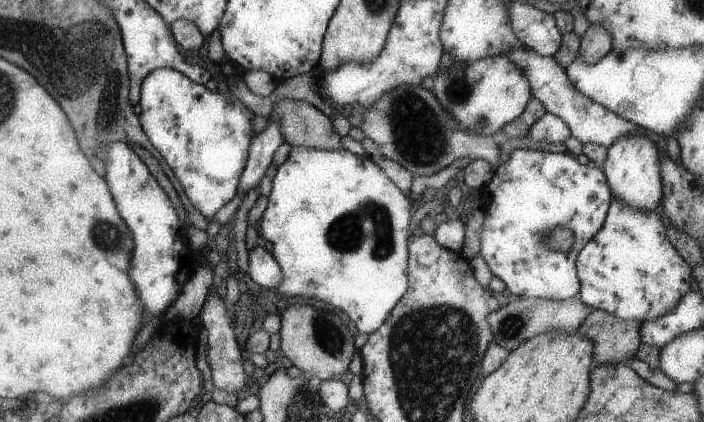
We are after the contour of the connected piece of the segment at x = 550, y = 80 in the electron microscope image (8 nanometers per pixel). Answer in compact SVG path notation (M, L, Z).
M522 46L513 48L506 56L514 61L517 67L523 70L528 77L531 93L542 101L548 113L555 114L566 121L571 135L581 140L583 144L596 143L609 149L620 137L627 135L638 135L641 129L632 121L623 119L613 110L594 102L591 98L584 96L569 80L567 72L553 57L543 57L528 48Z

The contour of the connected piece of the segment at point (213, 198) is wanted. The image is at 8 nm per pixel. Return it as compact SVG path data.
M168 67L157 68L147 74L139 92L137 108L146 136L173 170L194 208L211 219L232 200L238 189L241 172L247 163L250 141L255 135L250 124L250 110L240 101L231 102L219 91L211 92L204 85L192 82L185 74Z

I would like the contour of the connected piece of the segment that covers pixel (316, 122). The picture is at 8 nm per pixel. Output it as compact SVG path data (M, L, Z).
M285 99L276 103L273 114L279 118L283 140L292 147L312 147L327 151L343 148L332 120L307 101Z

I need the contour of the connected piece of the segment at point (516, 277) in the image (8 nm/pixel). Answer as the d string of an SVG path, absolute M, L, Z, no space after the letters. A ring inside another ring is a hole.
M515 149L512 154L509 154L510 158L508 161L500 163L498 168L494 169L492 178L484 185L484 192L486 192L486 214L481 232L481 249L479 255L484 258L486 264L489 266L491 273L494 276L498 276L500 280L505 282L507 286L506 291L512 298L519 297L532 297L541 299L552 299L552 300L564 300L570 297L578 296L580 290L579 276L575 265L577 254L582 250L582 247L602 228L604 224L607 212L610 209L610 203L612 198L610 187L606 182L606 177L601 166L594 164L580 164L578 159L571 153L549 153L544 151L537 151L533 149ZM556 225L562 225L568 227L575 236L575 243L573 247L568 251L553 251L546 247L542 242L541 238L545 237L551 228Z

